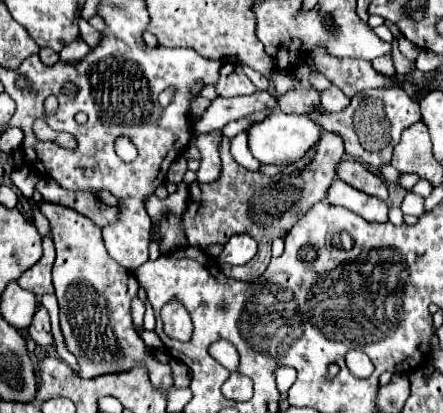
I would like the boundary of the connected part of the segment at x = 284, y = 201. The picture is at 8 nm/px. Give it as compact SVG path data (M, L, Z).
M325 132L317 144L317 154L313 162L297 174L285 174L279 178L269 178L259 172L251 172L239 166L230 153L230 139L222 135L219 146L223 170L221 178L213 184L191 184L187 210L183 214L185 234L191 246L205 250L209 244L225 244L233 234L249 234L257 240L257 258L263 262L271 260L271 242L285 236L291 226L317 202L321 202L335 178L335 166L343 160L345 148L337 134Z

